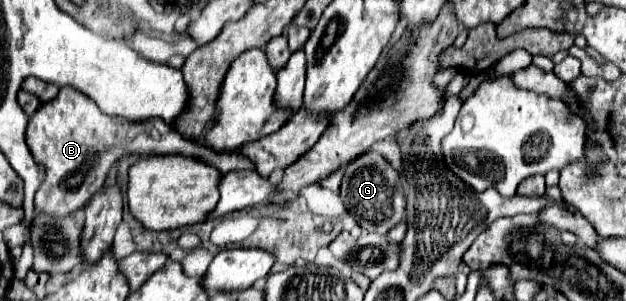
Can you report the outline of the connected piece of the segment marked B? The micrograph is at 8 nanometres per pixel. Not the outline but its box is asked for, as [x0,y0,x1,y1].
[27,88,255,216]

